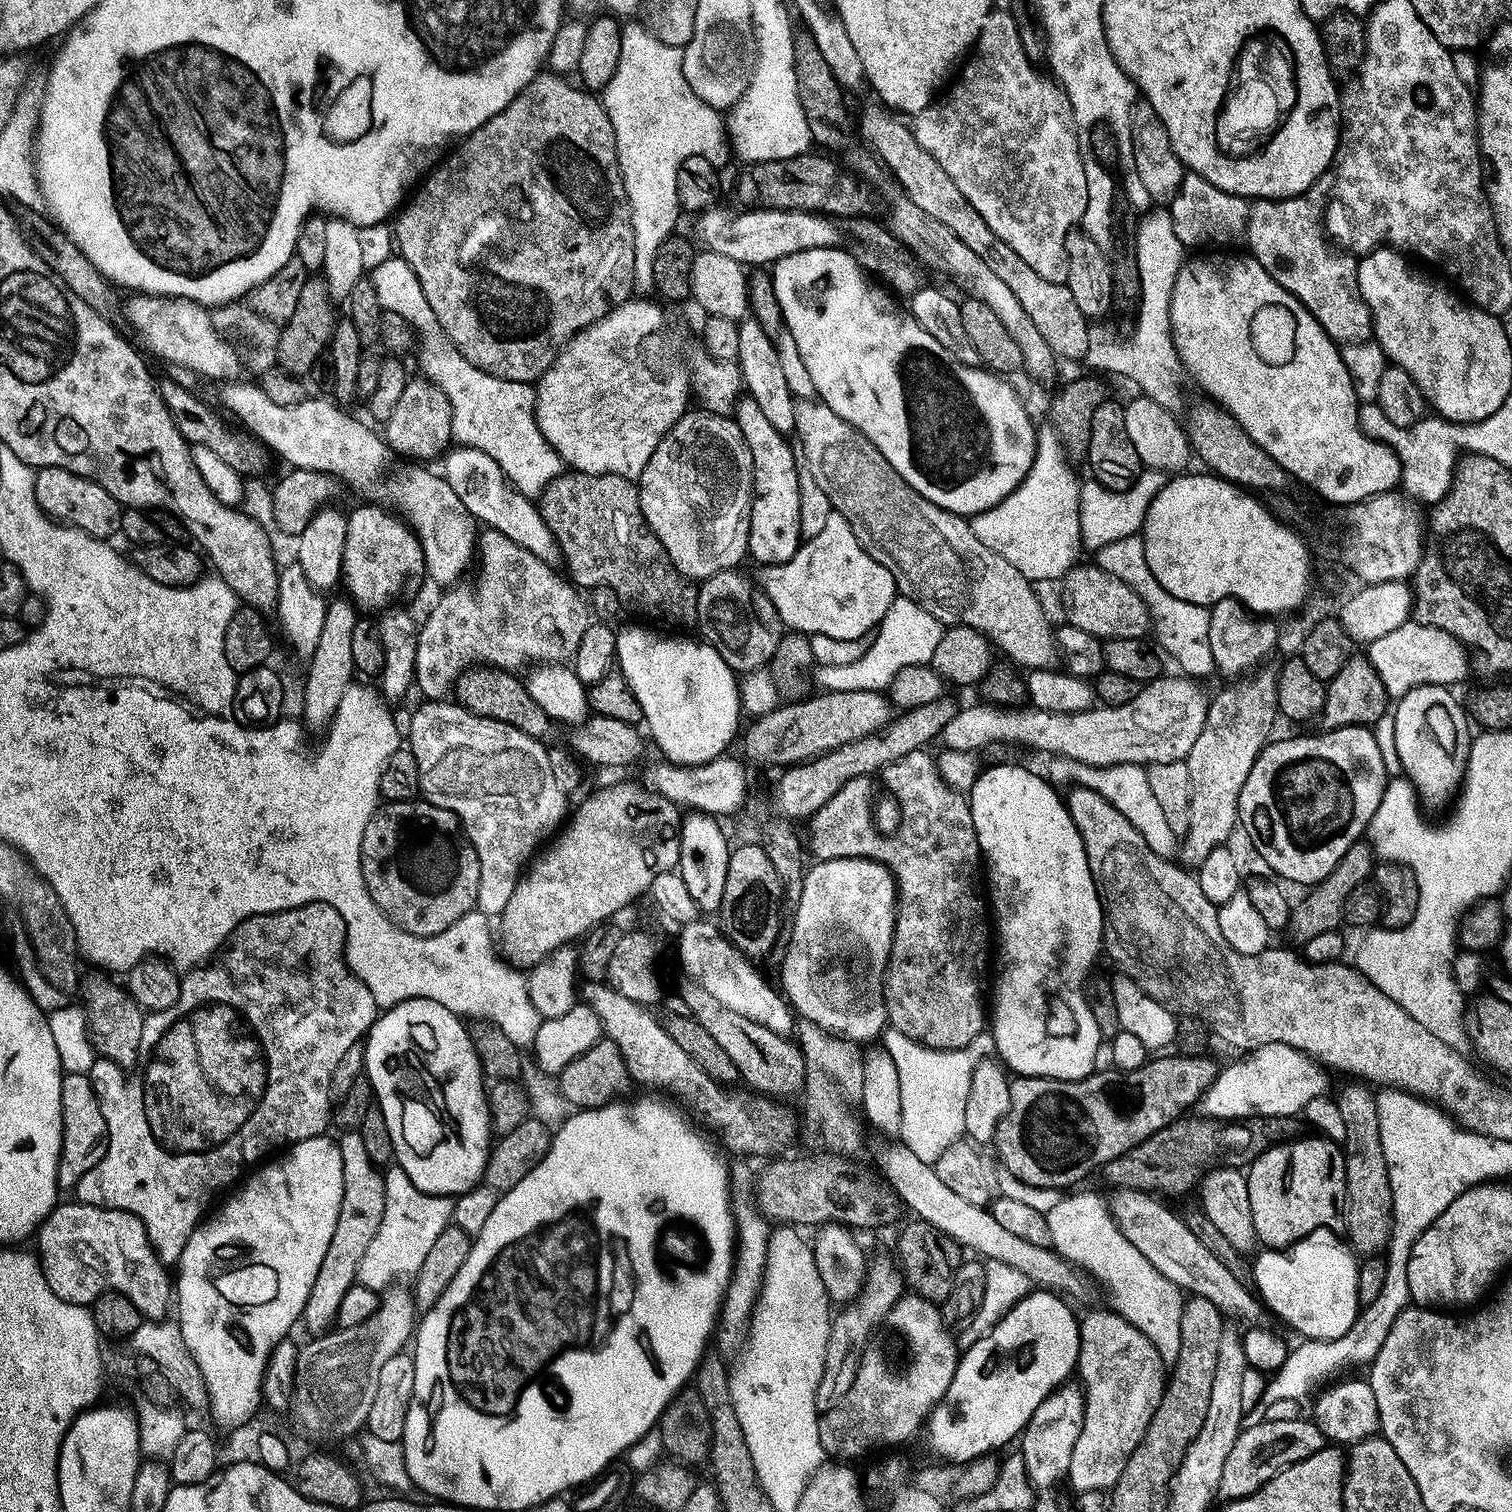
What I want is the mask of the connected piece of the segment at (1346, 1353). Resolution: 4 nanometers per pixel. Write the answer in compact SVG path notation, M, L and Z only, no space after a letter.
M1400 1089L1400 1100L1396 1102L1380 1092L1375 1097L1379 1138L1390 1178L1393 1220L1386 1249L1387 1272L1382 1293L1357 1313L1353 1326L1341 1337L1330 1340L1305 1339L1296 1348L1294 1346L1282 1366L1269 1377L1260 1403L1245 1413L1241 1428L1250 1429L1251 1426L1260 1425L1267 1419L1268 1407L1278 1402L1302 1399L1323 1378L1342 1368L1371 1363L1385 1342L1395 1318L1411 1303L1407 1266L1416 1240L1463 1191L1486 1182L1484 1134L1465 1128L1439 1105L1404 1089Z

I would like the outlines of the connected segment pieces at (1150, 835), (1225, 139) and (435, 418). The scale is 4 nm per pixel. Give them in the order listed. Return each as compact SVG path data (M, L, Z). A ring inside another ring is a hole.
M1055 756L1049 759L1047 779L1056 786L1076 786L1094 790L1102 794L1108 802L1130 820L1131 824L1146 839L1150 850L1160 857L1171 859L1178 850L1178 837L1165 821L1165 815L1155 795L1151 791L1146 774L1146 768L1138 764L1115 764L1110 767L1092 767L1065 756Z
M1250 44L1246 54L1244 54L1244 62L1240 62L1240 74L1236 72L1236 88L1230 90L1228 100L1224 104L1224 116L1220 120L1220 152L1225 159L1241 160L1248 158L1244 154L1244 150L1254 150L1260 148L1262 144L1252 142L1248 138L1256 138L1262 134L1262 130L1266 130L1268 126L1272 126L1272 116L1280 116L1280 106L1282 104L1296 104L1296 86L1288 86L1288 90L1281 90L1278 98L1274 100L1272 90L1268 90L1268 86L1264 82L1258 80L1258 74L1270 74L1274 72L1280 78L1296 78L1296 62L1292 58L1284 58L1282 51L1278 48L1274 50L1262 50L1264 44Z
M427 378L409 379L408 385L402 390L402 398L398 398L398 406L386 417L385 428L382 428L382 439L389 449L392 448L400 456L413 456L416 462L432 462L436 455L445 451L444 443L452 436L452 404L437 384Z

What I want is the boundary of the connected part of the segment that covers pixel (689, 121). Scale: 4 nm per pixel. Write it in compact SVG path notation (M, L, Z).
M625 23L622 27L622 58L614 78L602 89L602 103L614 126L614 138L618 150L620 173L630 202L630 214L634 226L634 278L637 289L652 288L654 282L654 258L669 236L673 235L676 215L682 209L678 202L676 179L678 166L691 156L704 156L707 160L721 162L730 156L730 141L726 120L717 109L699 96L684 76L684 53L674 46L666 46L643 23Z

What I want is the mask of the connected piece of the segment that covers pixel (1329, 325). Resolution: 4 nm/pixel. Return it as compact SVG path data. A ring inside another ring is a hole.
M1335 171L1319 176L1302 194L1285 200L1257 199L1248 209L1247 251L1326 330L1337 345L1363 344L1373 335L1371 310L1359 293L1357 261L1328 249L1324 237L1324 199L1333 191Z

